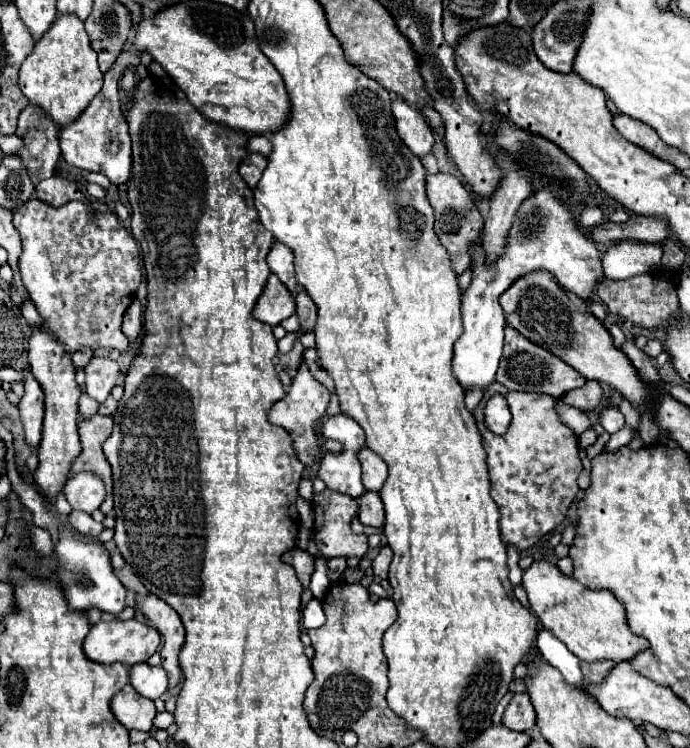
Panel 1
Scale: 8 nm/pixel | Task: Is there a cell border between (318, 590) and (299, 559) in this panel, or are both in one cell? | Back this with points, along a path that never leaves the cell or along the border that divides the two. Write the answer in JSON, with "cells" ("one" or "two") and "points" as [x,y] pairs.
{"cells":"two","points":[[309,587],[313,572],[315,571],[315,557]]}

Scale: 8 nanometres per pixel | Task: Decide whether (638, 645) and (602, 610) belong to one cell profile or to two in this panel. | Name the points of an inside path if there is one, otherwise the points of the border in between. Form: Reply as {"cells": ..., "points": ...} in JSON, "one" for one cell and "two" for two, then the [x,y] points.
{"cells":"one","points":[[629,649]]}

